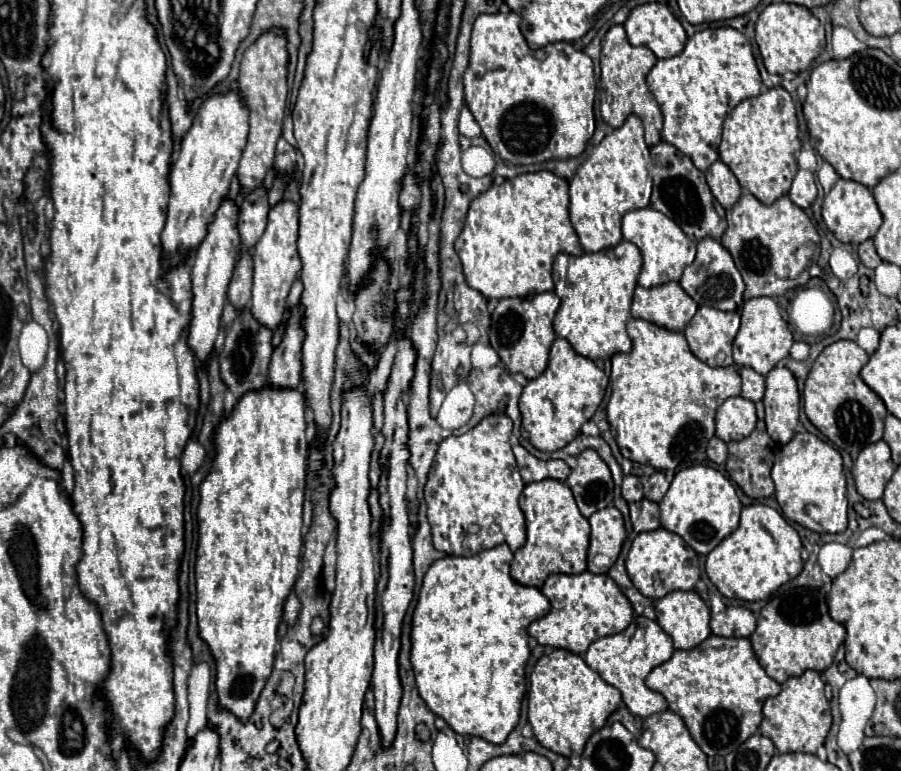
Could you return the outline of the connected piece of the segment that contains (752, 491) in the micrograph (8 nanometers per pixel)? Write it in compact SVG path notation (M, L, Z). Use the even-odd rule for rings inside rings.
M759 420L751 436L739 442L729 442L727 474L749 498L769 498L773 494L771 466L775 442L765 432Z

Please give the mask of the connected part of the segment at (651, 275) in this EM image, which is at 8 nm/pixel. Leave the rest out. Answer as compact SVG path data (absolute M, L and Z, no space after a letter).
M651 206L631 210L623 216L623 238L633 242L643 254L643 268L639 274L639 286L643 288L653 288L669 280L679 280L685 266L689 266L695 258L693 242L683 234L683 230L671 218L667 218L659 210L653 210Z

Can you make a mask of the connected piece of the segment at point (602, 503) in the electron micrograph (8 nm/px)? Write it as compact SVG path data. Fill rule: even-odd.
M583 450L577 456L577 468L571 470L565 484L573 490L575 502L585 518L613 504L611 472L595 450Z

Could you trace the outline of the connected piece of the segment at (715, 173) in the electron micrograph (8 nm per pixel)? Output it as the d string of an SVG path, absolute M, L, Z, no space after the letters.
M721 160L711 164L711 168L707 170L707 184L711 188L711 194L723 208L731 208L741 196L741 186L735 174Z

